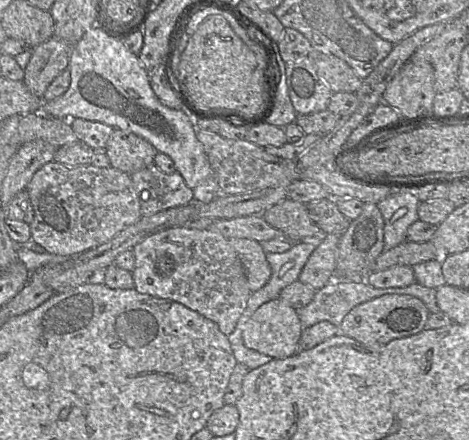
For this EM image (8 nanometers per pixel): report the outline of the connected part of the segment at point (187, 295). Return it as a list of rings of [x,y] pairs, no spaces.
[[[175,226],[148,235],[132,248],[135,289],[178,302],[217,324],[229,336],[252,294],[242,263],[227,238],[209,229]]]

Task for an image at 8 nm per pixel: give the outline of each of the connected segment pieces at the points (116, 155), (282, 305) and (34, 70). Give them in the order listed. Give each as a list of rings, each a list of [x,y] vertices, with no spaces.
[[[114,129],[104,151],[112,167],[130,175],[154,164],[158,153],[148,140],[120,129]]]
[[[278,297],[262,304],[251,315],[244,326],[242,340],[248,349],[270,356],[272,359],[284,359],[298,352],[298,342],[303,329],[296,310]]]
[[[54,35],[32,49],[23,82],[35,96],[43,98],[50,83],[68,69],[71,51],[72,46]]]

